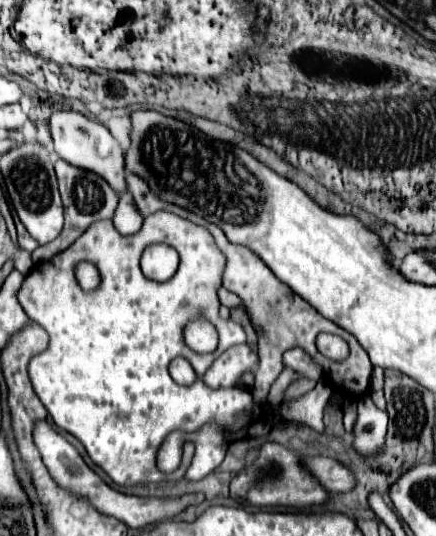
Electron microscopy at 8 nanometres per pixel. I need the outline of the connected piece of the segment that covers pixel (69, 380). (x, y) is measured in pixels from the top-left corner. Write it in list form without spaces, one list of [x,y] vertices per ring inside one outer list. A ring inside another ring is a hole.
[[[157,211],[149,215],[143,223],[143,229],[135,235],[119,235],[113,227],[111,219],[95,221],[75,243],[71,243],[65,251],[57,253],[53,259],[35,265],[23,279],[17,301],[31,321],[39,323],[49,333],[49,347],[31,359],[29,377],[33,389],[47,413],[55,421],[59,429],[75,435],[95,465],[99,465],[117,485],[139,485],[139,483],[159,483],[163,479],[181,479],[193,457],[193,443],[185,443],[185,453],[181,465],[173,473],[163,473],[157,469],[157,451],[165,437],[171,431],[193,433],[201,425],[209,421],[217,421],[223,431],[229,431],[233,425],[233,417],[241,409],[251,409],[251,421],[261,421],[265,415],[265,403],[253,403],[251,391],[243,387],[231,389],[209,389],[203,383],[203,373],[215,361],[215,355],[223,353],[223,349],[245,343],[245,331],[233,319],[219,317],[219,297],[217,291],[221,287],[225,267],[225,255],[219,253],[213,235],[203,225],[195,225],[175,213]],[[151,243],[167,243],[179,251],[181,263],[175,277],[165,283],[155,283],[141,273],[139,259],[147,245]],[[81,263],[93,263],[99,271],[101,283],[95,291],[83,291],[75,279],[75,267]],[[205,317],[209,323],[217,327],[219,345],[213,353],[195,353],[185,345],[183,329],[189,321]],[[185,357],[195,373],[197,381],[193,385],[177,385],[167,367],[171,359]]]

